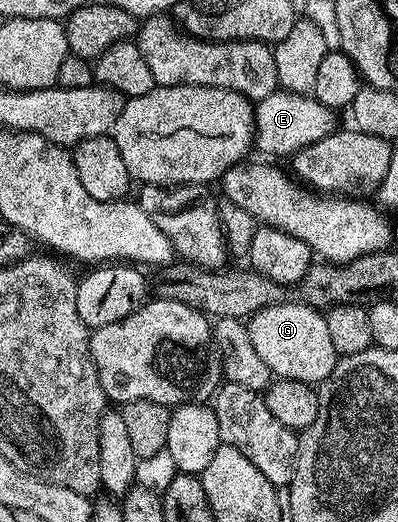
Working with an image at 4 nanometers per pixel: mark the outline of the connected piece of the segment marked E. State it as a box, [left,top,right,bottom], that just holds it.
[254,88,334,156]

